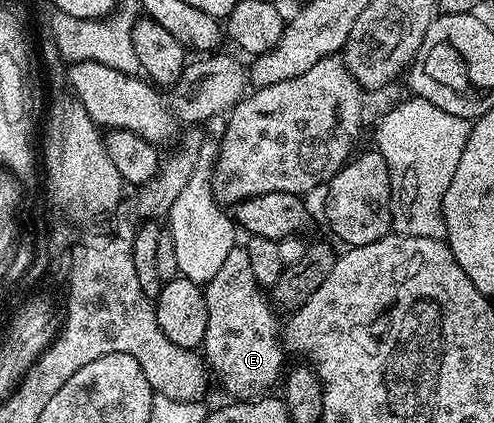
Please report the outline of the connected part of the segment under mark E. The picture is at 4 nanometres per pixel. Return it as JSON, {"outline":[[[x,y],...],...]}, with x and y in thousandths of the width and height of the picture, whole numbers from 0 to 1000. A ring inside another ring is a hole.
{"outline":[[[476,584],[464,596],[445,641],[413,674],[413,690],[421,726],[421,783],[407,823],[417,825],[413,851],[423,879],[449,908],[460,941],[512,948],[545,931],[553,922],[547,917],[555,908],[561,913],[575,891],[575,806],[567,794],[565,742],[540,695],[538,702],[530,695],[536,690],[518,650],[510,650],[496,584]]]}

